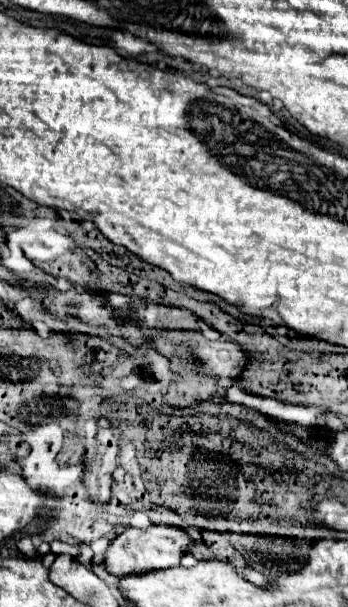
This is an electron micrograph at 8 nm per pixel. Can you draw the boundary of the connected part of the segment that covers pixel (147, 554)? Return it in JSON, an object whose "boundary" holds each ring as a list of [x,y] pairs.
{"boundary":[[[151,526],[147,530],[127,528],[115,540],[111,540],[103,558],[103,566],[113,576],[125,576],[125,572],[149,572],[155,568],[167,568],[171,564],[179,564],[189,544],[191,540],[187,532],[179,528],[171,528],[171,526]]]}

